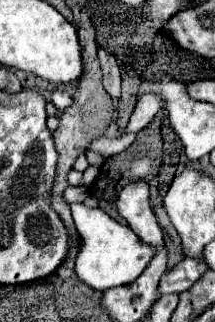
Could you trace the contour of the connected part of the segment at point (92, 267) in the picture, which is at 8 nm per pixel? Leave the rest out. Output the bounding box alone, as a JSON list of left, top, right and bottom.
[69,203,155,291]

